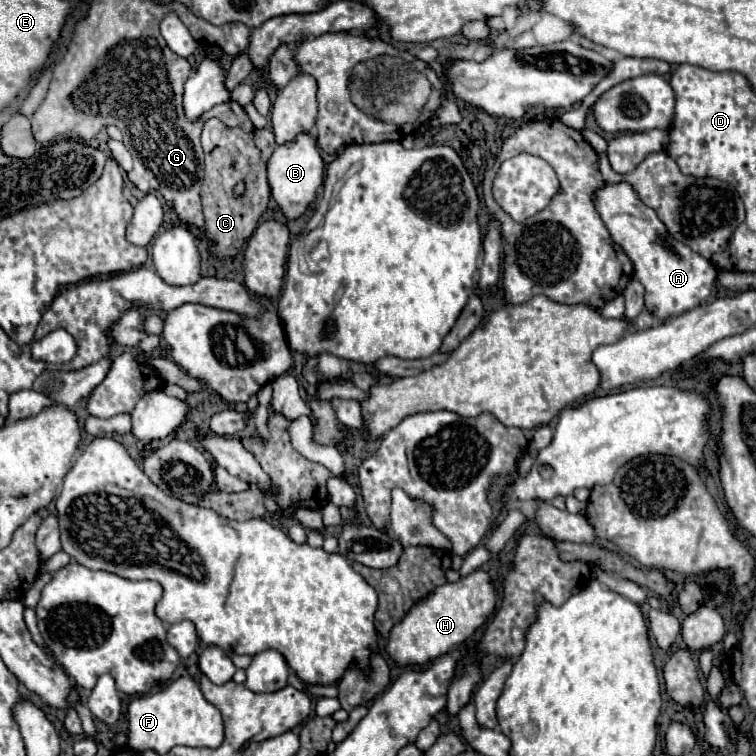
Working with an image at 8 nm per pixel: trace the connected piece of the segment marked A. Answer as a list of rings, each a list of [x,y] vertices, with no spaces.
[[[628,181],[604,183],[604,187],[600,187],[600,191],[594,195],[594,207],[610,231],[612,241],[620,243],[620,247],[624,247],[626,255],[632,259],[634,277],[646,289],[644,301],[652,315],[660,319],[676,317],[708,299],[718,275],[714,265],[702,255],[696,255],[678,239],[672,239],[656,211],[652,211],[652,207],[648,207],[636,195],[636,189]]]

